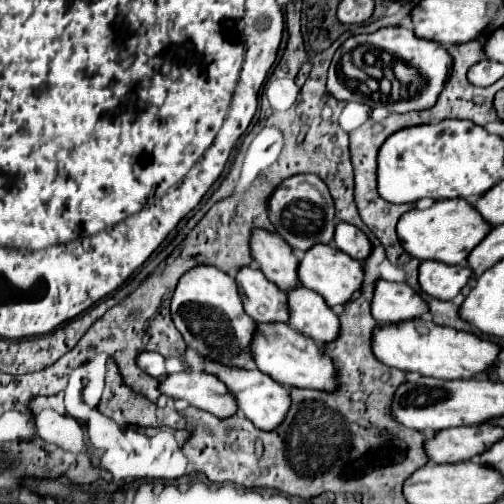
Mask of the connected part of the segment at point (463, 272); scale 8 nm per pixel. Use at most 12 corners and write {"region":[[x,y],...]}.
{"region":[[422,262],[422,290],[454,300],[468,284],[466,264]]}

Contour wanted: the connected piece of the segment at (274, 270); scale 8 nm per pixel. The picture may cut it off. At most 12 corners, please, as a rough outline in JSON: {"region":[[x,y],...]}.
{"region":[[254,230],[254,260],[270,282],[290,292],[300,260],[278,234]]}

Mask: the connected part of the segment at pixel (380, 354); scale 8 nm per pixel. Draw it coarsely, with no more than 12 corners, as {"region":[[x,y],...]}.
{"region":[[416,318],[376,328],[380,362],[442,380],[470,380],[502,346]]}

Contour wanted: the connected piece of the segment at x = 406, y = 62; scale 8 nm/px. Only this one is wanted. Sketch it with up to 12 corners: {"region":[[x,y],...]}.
{"region":[[410,28],[348,38],[328,92],[430,110],[452,56]]}

